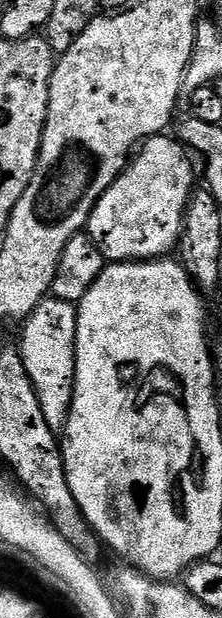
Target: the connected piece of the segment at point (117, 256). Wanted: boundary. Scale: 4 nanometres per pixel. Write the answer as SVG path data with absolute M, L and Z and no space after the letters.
M154 135L140 144L121 176L99 197L89 215L87 234L106 260L128 263L159 259L168 256L172 252L169 250L181 242L185 210L195 187L193 163L185 144L167 136Z

